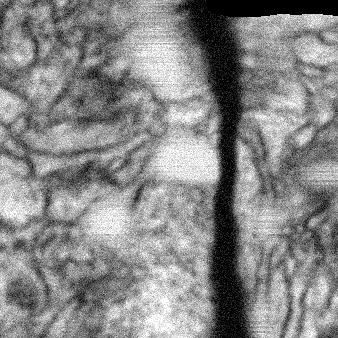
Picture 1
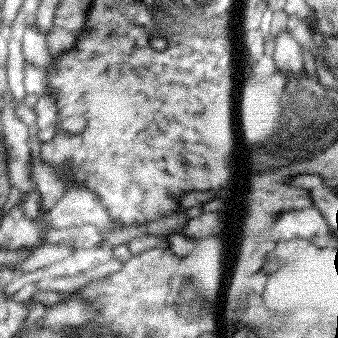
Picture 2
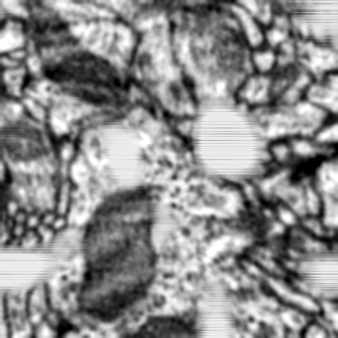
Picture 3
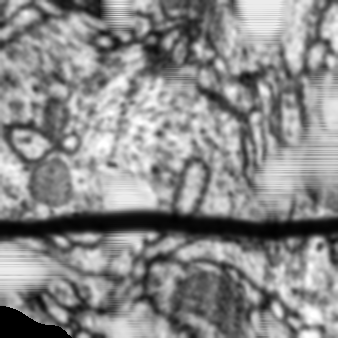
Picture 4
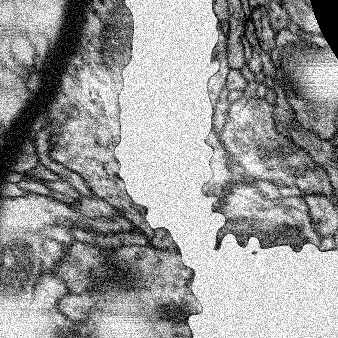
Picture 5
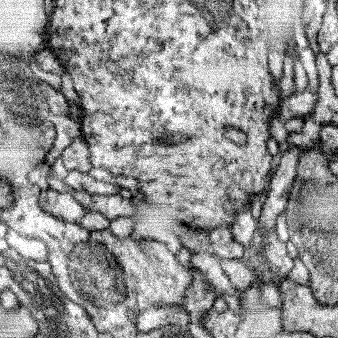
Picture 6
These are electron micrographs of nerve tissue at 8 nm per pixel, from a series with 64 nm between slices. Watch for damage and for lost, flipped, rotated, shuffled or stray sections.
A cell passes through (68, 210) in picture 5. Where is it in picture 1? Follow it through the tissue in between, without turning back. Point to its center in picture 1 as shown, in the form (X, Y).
(61, 137)

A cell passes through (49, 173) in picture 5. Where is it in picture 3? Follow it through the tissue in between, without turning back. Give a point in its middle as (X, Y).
(292, 184)

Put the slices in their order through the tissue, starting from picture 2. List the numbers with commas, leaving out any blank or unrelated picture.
2, 6, 4, 1, 3, 5

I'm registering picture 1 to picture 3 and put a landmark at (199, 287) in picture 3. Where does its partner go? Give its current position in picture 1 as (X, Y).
(203, 310)

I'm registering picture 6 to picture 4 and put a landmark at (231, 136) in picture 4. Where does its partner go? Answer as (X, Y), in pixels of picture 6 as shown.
(106, 157)

